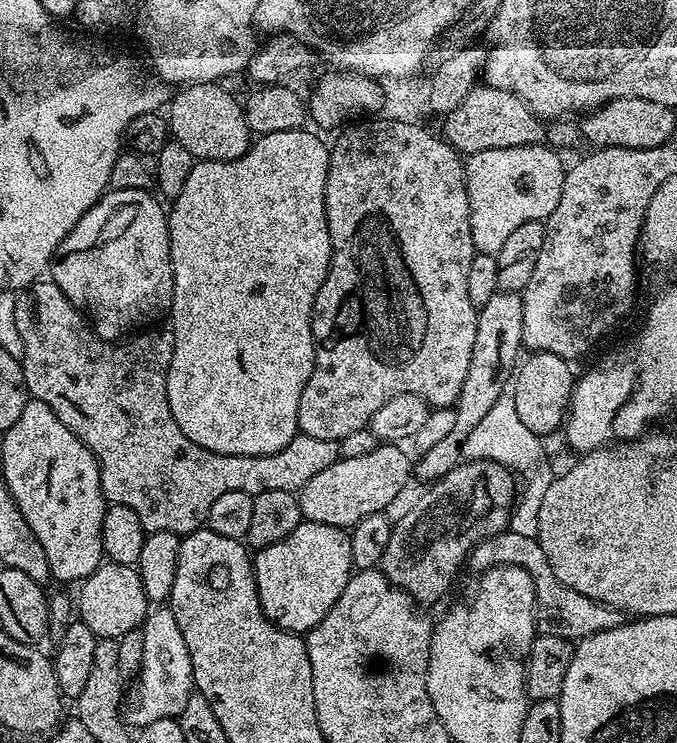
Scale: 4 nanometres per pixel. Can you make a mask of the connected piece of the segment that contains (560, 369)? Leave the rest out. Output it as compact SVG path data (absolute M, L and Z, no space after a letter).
M529 351L528 357L519 361L515 369L516 385L511 385L510 394L514 398L514 410L518 410L518 419L535 436L548 438L551 432L559 433L566 423L568 406L572 402L574 387L573 365L558 354Z

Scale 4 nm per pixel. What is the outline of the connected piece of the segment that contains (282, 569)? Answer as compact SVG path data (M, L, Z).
M304 520L282 542L274 542L255 553L254 571L258 598L268 621L287 632L307 634L330 614L330 606L338 602L354 571L348 532Z

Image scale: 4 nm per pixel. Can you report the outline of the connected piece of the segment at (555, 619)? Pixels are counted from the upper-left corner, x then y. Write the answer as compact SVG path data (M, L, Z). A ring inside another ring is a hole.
M510 530L502 531L474 546L470 568L471 564L473 573L476 574L486 571L487 568L496 568L499 564L518 566L524 568L526 574L530 574L536 591L536 630L541 636L579 642L587 636L593 636L602 630L614 630L619 624L625 623L625 613L594 598L586 598L586 594L578 594L578 590L570 590L570 586L562 586L562 582L554 578L554 570L550 570L550 562L546 562L546 554L542 554L542 546L535 536L514 534Z

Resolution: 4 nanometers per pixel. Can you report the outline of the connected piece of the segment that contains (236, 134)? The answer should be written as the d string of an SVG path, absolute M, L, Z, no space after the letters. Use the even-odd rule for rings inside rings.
M216 82L181 87L166 108L171 139L182 142L197 161L237 160L248 152L254 139L244 117L243 103L220 87L224 86Z

